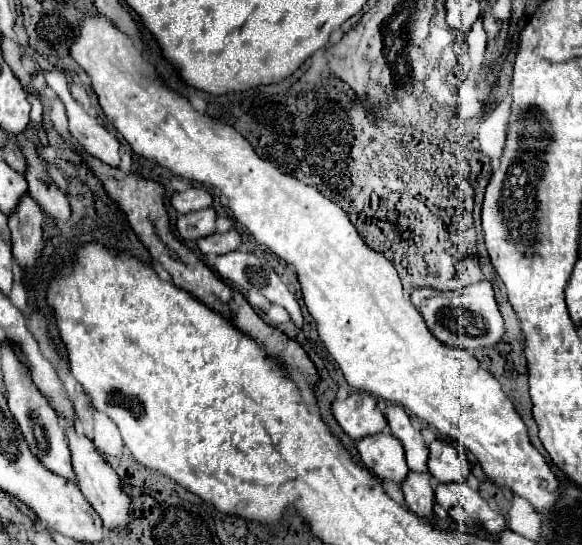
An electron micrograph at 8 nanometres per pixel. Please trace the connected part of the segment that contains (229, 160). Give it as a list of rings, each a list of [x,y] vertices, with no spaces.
[[[87,16],[87,20],[79,24],[79,36],[71,42],[69,54],[91,78],[91,88],[109,122],[123,134],[137,154],[155,158],[177,176],[221,188],[223,196],[229,198],[233,216],[253,234],[253,238],[285,262],[297,266],[303,298],[317,322],[319,338],[339,364],[349,386],[399,404],[427,424],[433,424],[443,436],[459,440],[475,454],[483,472],[497,486],[513,490],[529,500],[537,512],[549,516],[549,506],[557,500],[557,494],[551,490],[557,490],[559,482],[545,458],[529,442],[527,426],[515,412],[513,402],[503,394],[501,384],[473,356],[469,356],[467,350],[445,346],[427,330],[421,314],[405,296],[393,264],[365,246],[355,226],[337,204],[327,200],[313,186],[281,174],[271,162],[261,160],[251,144],[231,126],[197,114],[187,98],[181,98],[181,94],[173,92],[159,80],[155,68],[143,60],[131,40],[105,16]]]

